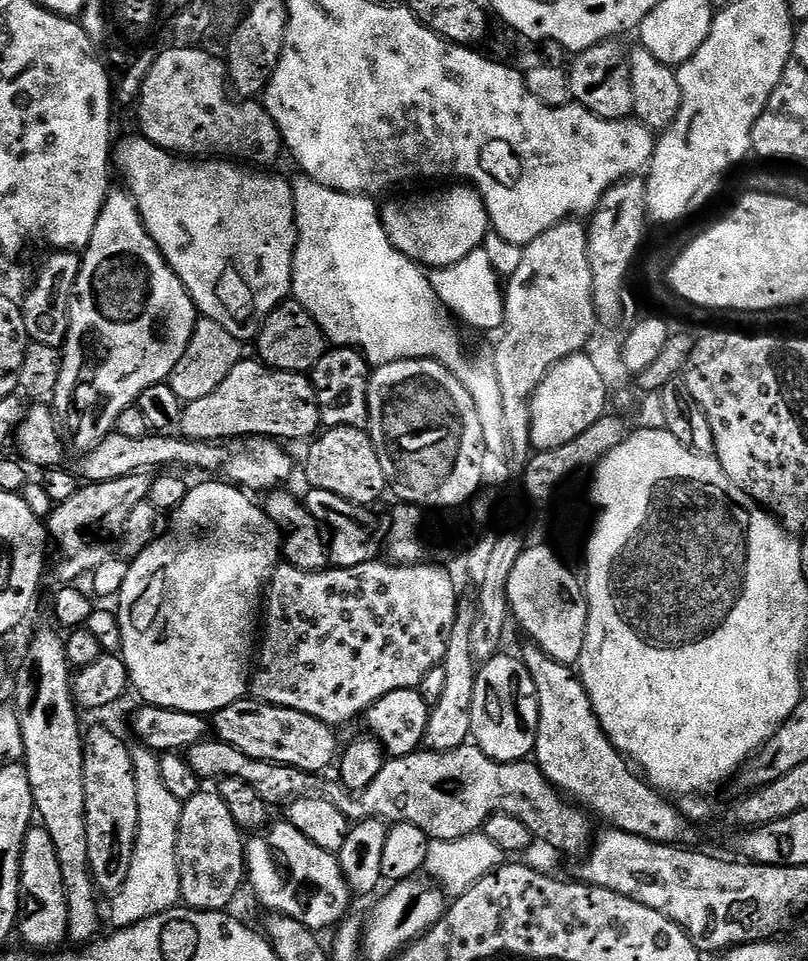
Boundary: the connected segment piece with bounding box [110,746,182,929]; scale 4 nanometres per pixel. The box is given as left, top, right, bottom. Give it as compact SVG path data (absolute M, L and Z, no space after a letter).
M136 746L132 751L134 783L138 785L138 834L130 862L130 874L122 890L111 897L113 929L128 928L131 924L162 914L177 907L180 898L180 871L178 870L178 826L182 801L174 798L162 783L160 756L149 748Z

